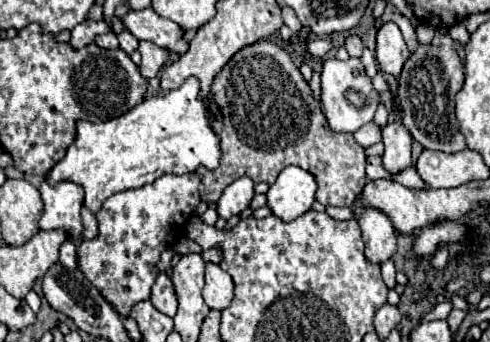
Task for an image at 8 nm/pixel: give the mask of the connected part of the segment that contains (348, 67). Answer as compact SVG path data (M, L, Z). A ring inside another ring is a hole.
M329 58L323 64L321 72L321 104L325 118L335 132L355 132L363 124L371 122L377 106L379 106L379 94L375 92L371 78L365 74L365 66L359 58L349 58L347 62L341 62L337 58Z

